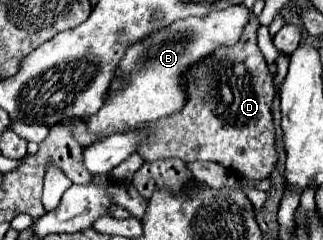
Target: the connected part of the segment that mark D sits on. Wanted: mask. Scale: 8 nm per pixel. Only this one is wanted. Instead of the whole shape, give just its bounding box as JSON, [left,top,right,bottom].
[137,17,277,181]

